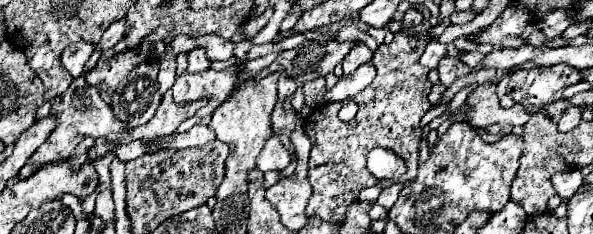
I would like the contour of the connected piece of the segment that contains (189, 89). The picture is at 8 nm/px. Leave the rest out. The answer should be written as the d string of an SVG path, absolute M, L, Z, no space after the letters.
M231 66L221 72L203 70L197 74L181 74L173 84L173 100L177 104L193 102L193 100L207 100L207 106L203 106L203 112L197 112L197 118L203 118L211 114L231 92L235 86L235 74L237 68Z

